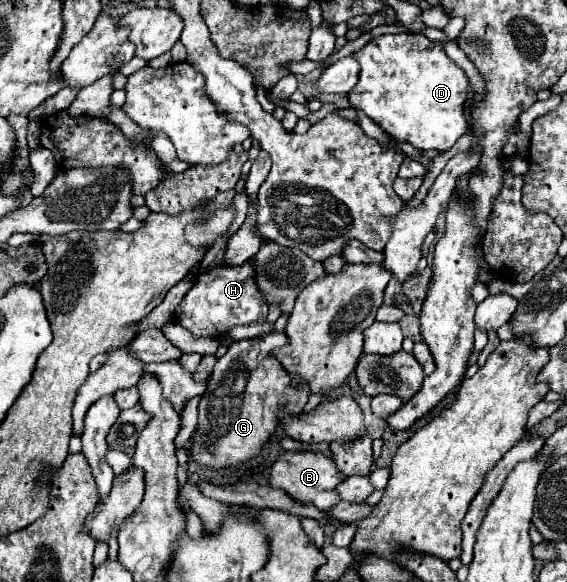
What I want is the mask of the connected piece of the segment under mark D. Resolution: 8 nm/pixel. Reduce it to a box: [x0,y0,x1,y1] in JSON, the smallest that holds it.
[348,34,470,150]

